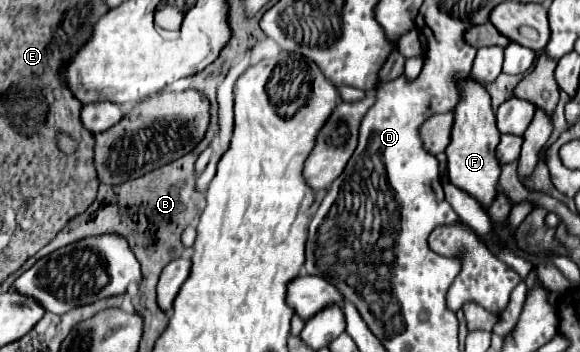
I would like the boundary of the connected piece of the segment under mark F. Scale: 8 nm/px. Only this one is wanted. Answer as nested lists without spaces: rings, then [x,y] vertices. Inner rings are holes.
[[[473,77],[461,79],[459,101],[453,109],[453,115],[455,115],[455,121],[453,121],[453,131],[451,131],[451,143],[445,149],[447,163],[449,163],[449,179],[453,185],[461,187],[469,195],[473,195],[483,207],[487,207],[497,195],[497,181],[501,173],[501,165],[495,157],[495,147],[499,143],[501,133],[495,127],[491,95]]]

